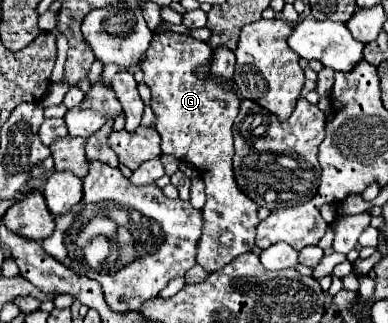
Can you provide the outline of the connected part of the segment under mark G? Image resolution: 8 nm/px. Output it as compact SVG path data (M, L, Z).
M169 31L169 33L155 33L153 35L153 41L145 53L143 63L141 63L141 71L145 75L143 83L147 83L151 89L151 109L157 115L155 129L161 135L161 151L195 165L201 173L201 179L205 181L207 201L205 201L205 207L201 209L203 229L201 229L201 239L197 243L197 263L207 273L213 273L213 271L219 271L221 267L225 267L227 263L231 263L235 257L249 253L255 247L255 227L259 223L259 219L257 219L259 207L257 207L257 203L253 203L249 197L245 197L237 189L237 183L233 177L233 167L231 167L231 159L233 159L231 127L233 127L233 121L239 113L237 87L233 81L221 81L213 75L207 75L205 79L201 79L197 75L197 69L209 67L209 63L213 63L213 49L205 41Z

